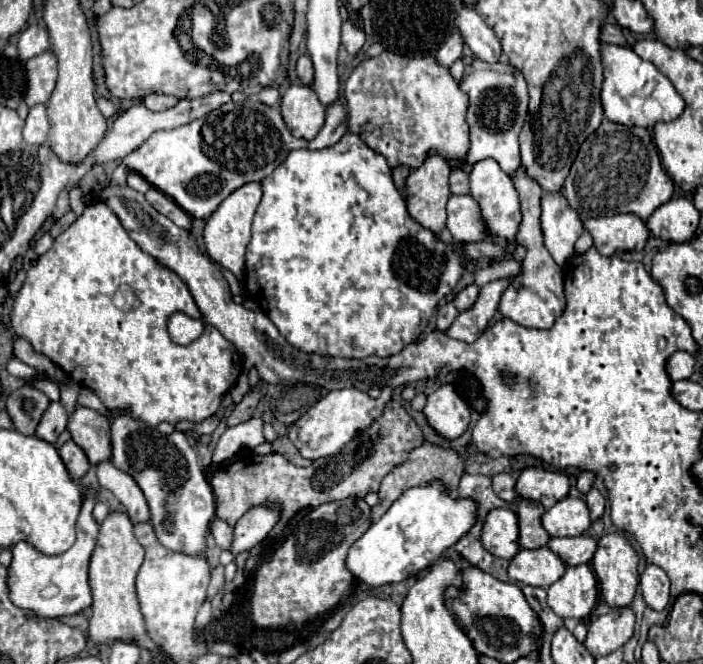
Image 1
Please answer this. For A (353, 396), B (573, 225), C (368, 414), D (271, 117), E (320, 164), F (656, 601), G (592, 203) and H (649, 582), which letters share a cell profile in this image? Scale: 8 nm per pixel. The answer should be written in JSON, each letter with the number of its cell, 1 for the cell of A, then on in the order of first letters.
{"A":1,"B":2,"C":1,"D":3,"E":4,"F":5,"G":6,"H":5}

